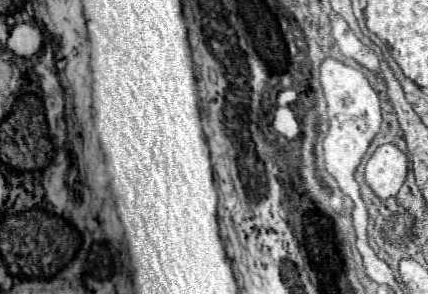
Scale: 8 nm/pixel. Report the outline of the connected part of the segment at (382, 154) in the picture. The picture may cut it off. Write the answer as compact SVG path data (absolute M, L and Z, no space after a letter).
M392 143L382 145L366 163L366 183L380 199L394 197L408 175L408 157Z

